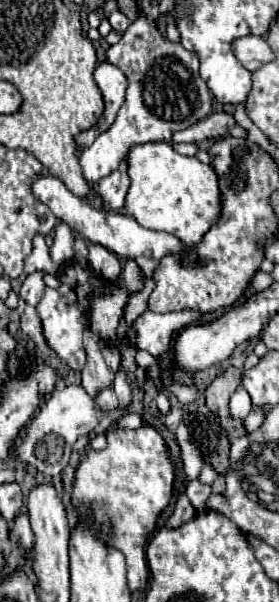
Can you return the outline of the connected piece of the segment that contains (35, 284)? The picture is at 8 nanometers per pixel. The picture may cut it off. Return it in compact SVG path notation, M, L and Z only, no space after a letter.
M34 272L30 276L26 276L26 280L22 282L22 288L20 288L20 298L24 298L28 304L36 306L44 294L44 274L46 272Z

